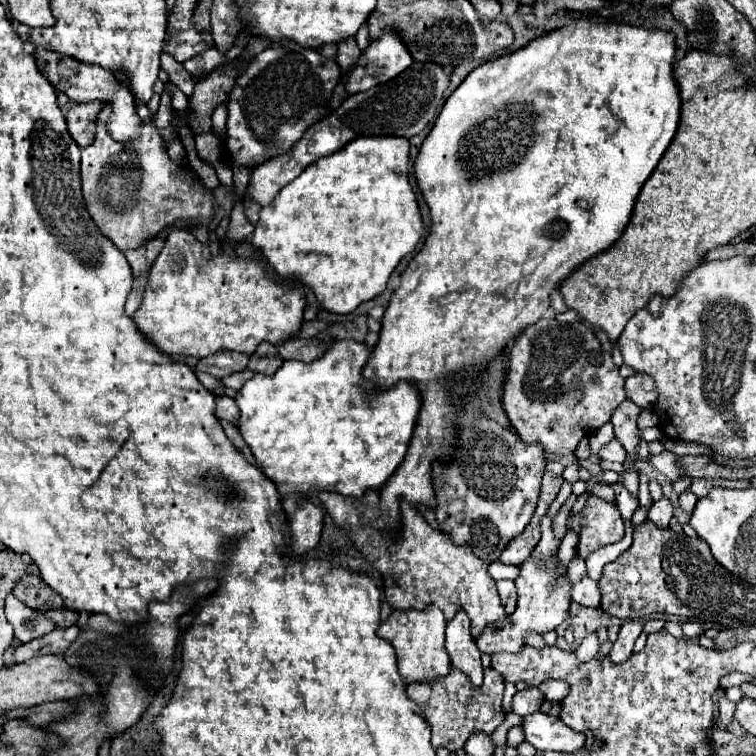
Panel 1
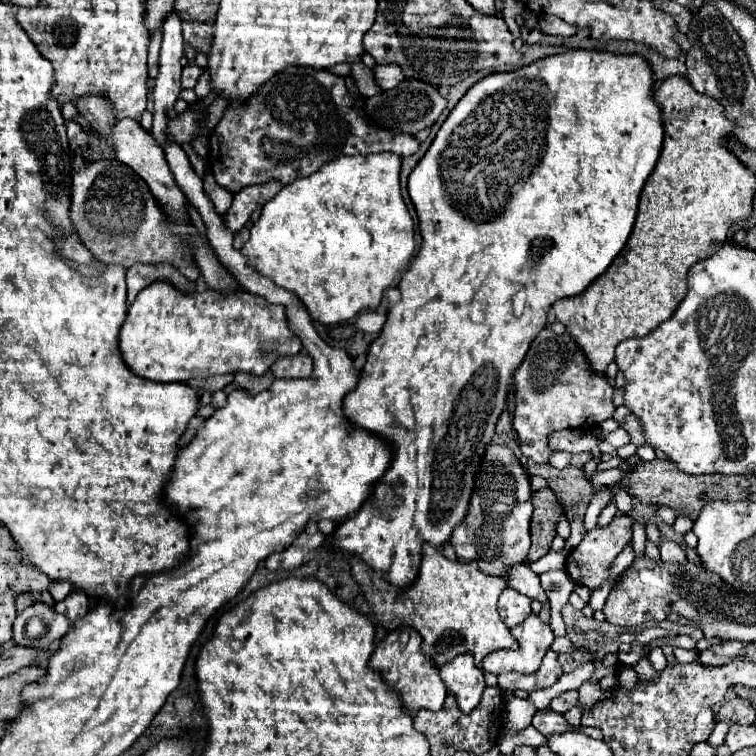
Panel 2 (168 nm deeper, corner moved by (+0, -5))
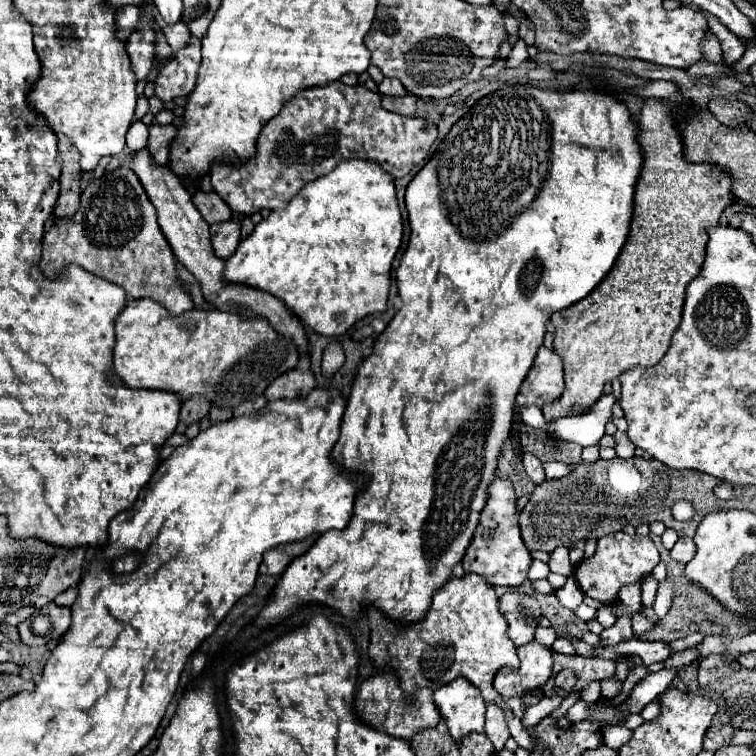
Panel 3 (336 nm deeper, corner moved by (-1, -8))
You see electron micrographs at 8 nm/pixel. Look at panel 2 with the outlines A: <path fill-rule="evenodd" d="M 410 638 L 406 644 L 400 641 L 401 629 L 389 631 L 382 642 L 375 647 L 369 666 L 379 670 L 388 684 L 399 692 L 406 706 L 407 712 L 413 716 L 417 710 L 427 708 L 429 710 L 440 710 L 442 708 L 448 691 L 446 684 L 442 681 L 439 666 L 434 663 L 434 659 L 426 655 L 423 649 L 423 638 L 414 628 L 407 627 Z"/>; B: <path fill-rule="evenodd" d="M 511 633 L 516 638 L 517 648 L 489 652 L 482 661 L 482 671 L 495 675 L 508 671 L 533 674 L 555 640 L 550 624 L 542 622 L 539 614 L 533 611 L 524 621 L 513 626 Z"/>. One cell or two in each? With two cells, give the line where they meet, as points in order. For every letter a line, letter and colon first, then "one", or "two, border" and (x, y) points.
A: one
B: one

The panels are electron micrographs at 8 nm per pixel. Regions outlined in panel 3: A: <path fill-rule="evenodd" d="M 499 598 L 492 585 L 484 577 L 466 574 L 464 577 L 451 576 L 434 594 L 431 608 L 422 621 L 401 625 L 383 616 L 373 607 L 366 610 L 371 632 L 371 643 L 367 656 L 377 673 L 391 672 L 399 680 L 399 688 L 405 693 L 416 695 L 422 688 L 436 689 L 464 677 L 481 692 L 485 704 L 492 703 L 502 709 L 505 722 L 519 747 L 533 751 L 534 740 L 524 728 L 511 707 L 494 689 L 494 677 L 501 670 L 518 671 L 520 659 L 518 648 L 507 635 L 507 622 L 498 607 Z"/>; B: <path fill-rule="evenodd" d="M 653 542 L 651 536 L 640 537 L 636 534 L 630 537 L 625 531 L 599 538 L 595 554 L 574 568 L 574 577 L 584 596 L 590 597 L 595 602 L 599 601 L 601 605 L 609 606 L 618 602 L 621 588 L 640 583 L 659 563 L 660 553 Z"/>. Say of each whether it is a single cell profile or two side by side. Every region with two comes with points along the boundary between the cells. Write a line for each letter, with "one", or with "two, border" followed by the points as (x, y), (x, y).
A: one
B: one

